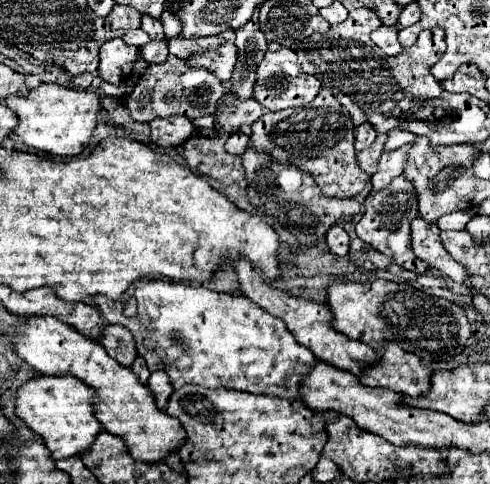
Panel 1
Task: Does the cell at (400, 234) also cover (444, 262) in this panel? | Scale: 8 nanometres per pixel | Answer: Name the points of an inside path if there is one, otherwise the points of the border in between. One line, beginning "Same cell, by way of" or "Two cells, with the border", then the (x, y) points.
Two cells, with the border (419, 216), (417, 216), (412, 221), (411, 224), (411, 244), (414, 253), (416, 254), (416, 257), (428, 263), (430, 269)

